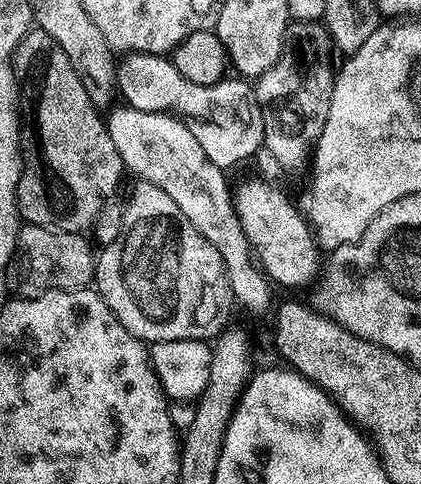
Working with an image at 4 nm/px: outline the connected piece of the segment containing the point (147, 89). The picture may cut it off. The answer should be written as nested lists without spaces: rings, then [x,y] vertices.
[[[132,54],[122,57],[117,68],[117,85],[119,94],[125,97],[124,105],[130,110],[142,110],[143,112],[155,112],[163,114],[174,112],[179,115],[189,130],[199,140],[199,148],[207,152],[207,156],[222,168],[237,166],[245,162],[253,154],[253,133],[257,130],[257,114],[253,111],[253,90],[248,81],[237,76],[226,76],[221,81],[210,86],[191,84],[173,67],[168,57],[160,54]]]

